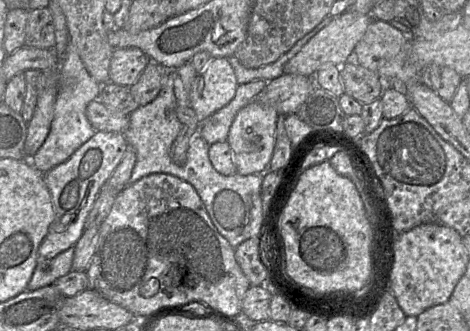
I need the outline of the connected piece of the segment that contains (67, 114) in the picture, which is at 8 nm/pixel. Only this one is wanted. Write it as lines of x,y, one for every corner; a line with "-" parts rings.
68,33
67,50
62,61
59,62
59,91
50,130
38,151
31,158
27,158
36,169
46,173
65,162
95,134
96,130
87,119
86,107
89,102
98,99
101,87
88,73

